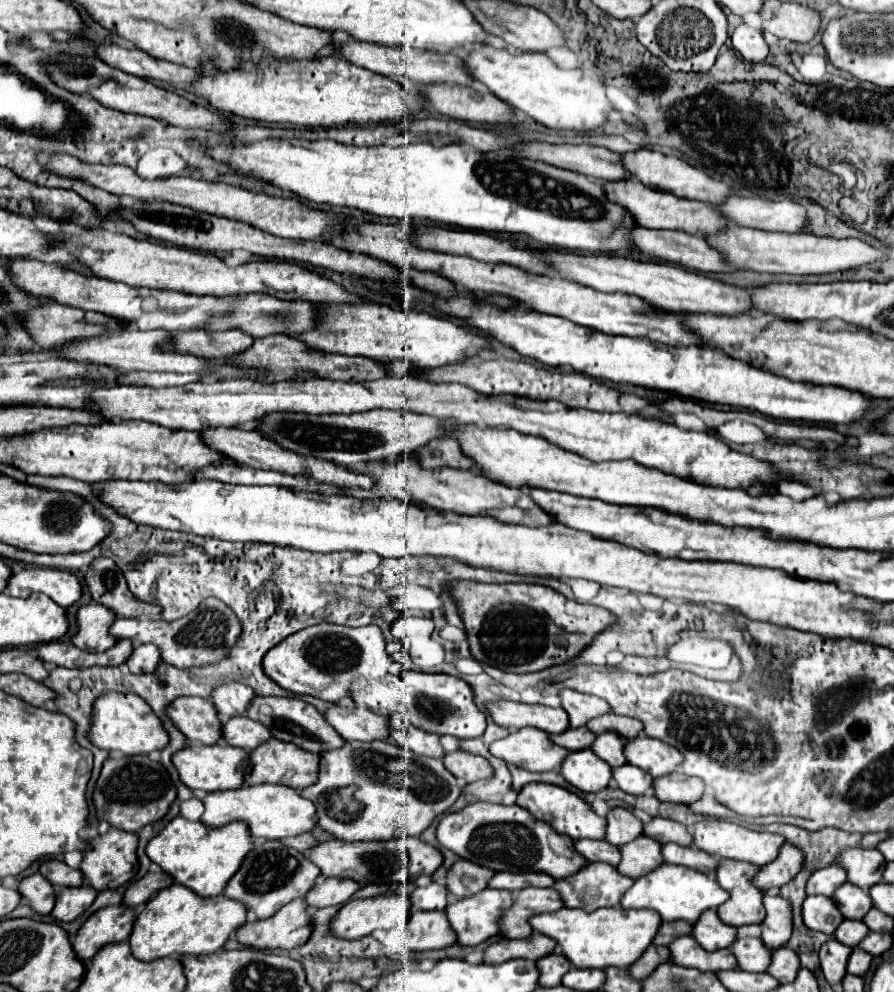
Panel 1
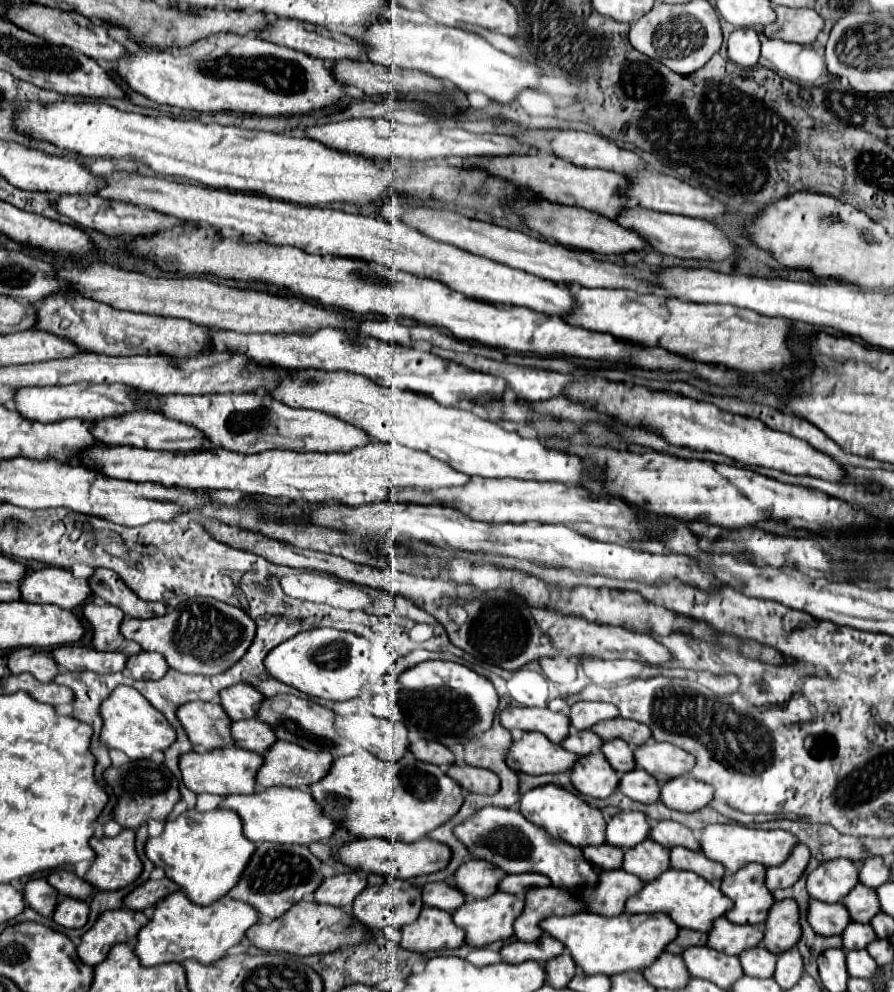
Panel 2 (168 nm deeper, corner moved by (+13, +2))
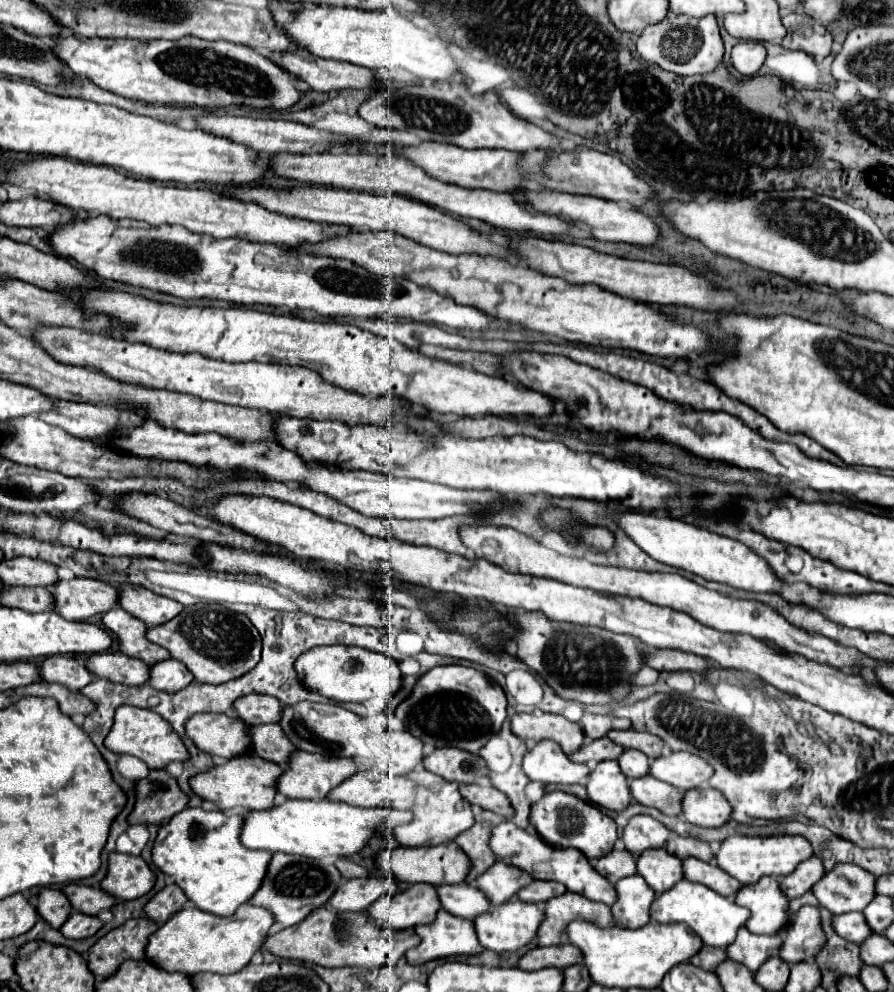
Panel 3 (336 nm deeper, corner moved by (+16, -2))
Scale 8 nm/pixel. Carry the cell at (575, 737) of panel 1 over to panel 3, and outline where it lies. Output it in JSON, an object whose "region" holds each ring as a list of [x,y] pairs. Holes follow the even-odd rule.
{"region":[[[610,738],[586,740],[578,752],[570,754],[570,760],[580,762],[580,764],[598,764],[604,760],[618,760],[622,752],[624,752],[624,748],[614,744]]]}

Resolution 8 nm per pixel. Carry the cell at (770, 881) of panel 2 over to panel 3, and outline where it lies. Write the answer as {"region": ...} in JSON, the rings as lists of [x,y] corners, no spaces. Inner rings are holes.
{"region":[[[812,856],[808,860],[804,860],[804,864],[800,864],[800,868],[796,868],[796,872],[792,872],[792,876],[786,876],[784,880],[780,880],[780,886],[788,898],[800,898],[808,890],[812,890],[812,886],[824,874],[826,874],[826,870],[824,870],[822,860],[818,856]]]}

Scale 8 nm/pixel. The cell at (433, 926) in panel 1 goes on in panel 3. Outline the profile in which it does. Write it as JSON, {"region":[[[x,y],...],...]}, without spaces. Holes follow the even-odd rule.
{"region":[[[440,910],[432,924],[418,926],[416,934],[422,938],[422,942],[420,946],[408,950],[406,960],[410,964],[426,964],[448,956],[470,956],[484,950],[476,940],[474,922],[450,916],[446,910]]]}

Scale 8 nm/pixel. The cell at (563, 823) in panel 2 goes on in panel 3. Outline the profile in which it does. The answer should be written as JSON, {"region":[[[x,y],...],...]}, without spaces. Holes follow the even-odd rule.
{"region":[[[548,792],[536,804],[532,804],[530,824],[548,844],[576,848],[590,860],[608,854],[618,838],[618,826],[610,816],[602,814],[598,806],[566,792]]]}

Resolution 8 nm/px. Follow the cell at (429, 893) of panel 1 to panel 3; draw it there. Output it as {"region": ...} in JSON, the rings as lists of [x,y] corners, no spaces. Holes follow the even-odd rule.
{"region":[[[466,882],[454,884],[454,886],[438,886],[436,890],[440,896],[442,908],[452,916],[474,920],[474,916],[478,918],[480,914],[486,914],[492,908],[484,892]]]}

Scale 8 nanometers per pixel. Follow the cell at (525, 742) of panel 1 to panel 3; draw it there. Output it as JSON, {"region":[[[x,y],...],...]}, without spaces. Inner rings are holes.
{"region":[[[552,740],[538,742],[528,750],[522,766],[530,780],[542,784],[580,784],[590,776],[586,764],[574,764]]]}

